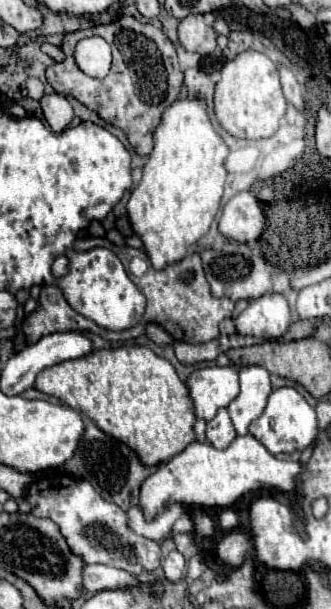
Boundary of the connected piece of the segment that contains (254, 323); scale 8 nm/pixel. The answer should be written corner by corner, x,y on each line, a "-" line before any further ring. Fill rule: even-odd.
267,293
249,303
249,307
235,319
235,327
241,335
253,335
259,339
279,339
291,325
291,313
285,295

